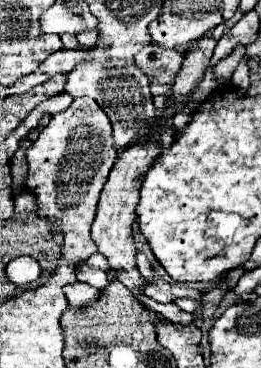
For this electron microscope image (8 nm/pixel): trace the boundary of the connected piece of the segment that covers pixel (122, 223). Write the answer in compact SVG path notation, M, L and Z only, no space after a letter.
M156 125L156 135L152 135L150 139L136 139L132 141L132 145L118 157L116 165L112 167L112 173L100 193L100 201L98 201L98 211L96 211L96 219L92 223L92 239L98 245L98 251L102 255L106 255L108 263L112 269L122 271L118 281L122 285L130 287L142 287L142 277L136 269L136 247L134 247L134 239L132 239L132 225L136 223L136 205L138 205L138 183L136 179L146 173L146 169L152 165L154 157L158 155L158 135L160 135L160 127Z

